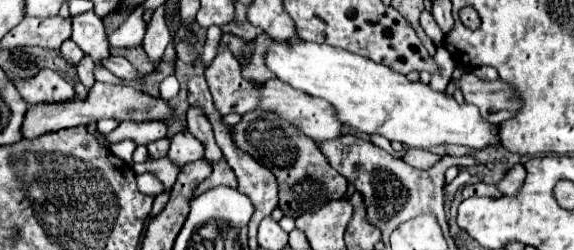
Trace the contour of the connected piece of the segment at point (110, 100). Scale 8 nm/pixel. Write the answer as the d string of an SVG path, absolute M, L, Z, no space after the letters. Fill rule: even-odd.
M97 82L89 96L85 100L73 98L69 102L61 102L61 104L39 104L39 106L29 106L27 108L27 116L23 120L23 128L21 128L21 136L27 140L39 138L47 132L59 132L63 128L73 128L73 126L85 126L91 120L101 120L101 118L117 118L121 120L161 120L173 116L173 110L167 106L167 102L163 102L161 98L153 98L147 96L139 90L135 90L133 86L115 86L115 84L103 84Z

